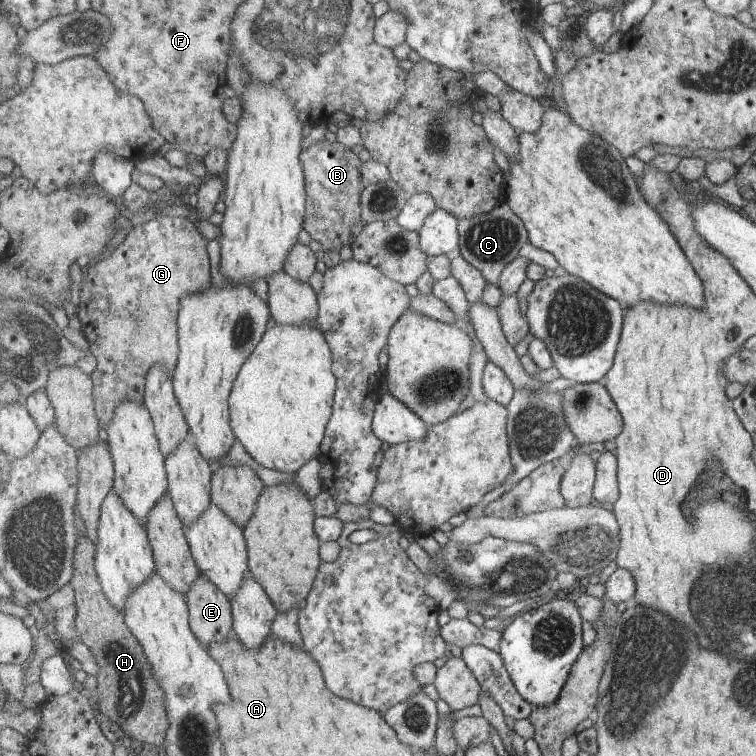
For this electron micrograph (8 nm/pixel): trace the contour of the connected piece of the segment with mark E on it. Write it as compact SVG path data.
M201 574L199 578L197 578L197 582L191 586L191 590L189 590L186 595L186 600L190 610L191 630L195 632L199 638L199 642L202 642L206 648L213 642L223 642L234 635L234 618L231 599L223 590L219 590L207 576Z

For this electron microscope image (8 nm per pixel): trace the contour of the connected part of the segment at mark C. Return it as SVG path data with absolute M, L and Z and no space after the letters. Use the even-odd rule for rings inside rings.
M506 202L496 206L487 214L480 214L475 218L458 221L460 232L460 248L458 253L465 257L473 266L479 268L490 284L498 285L503 270L517 257L521 246L531 243L527 226L522 218Z

